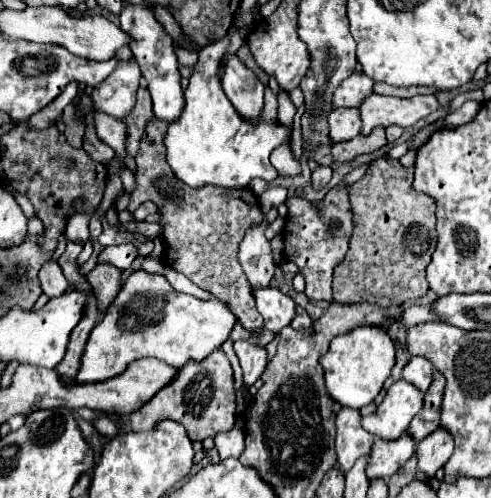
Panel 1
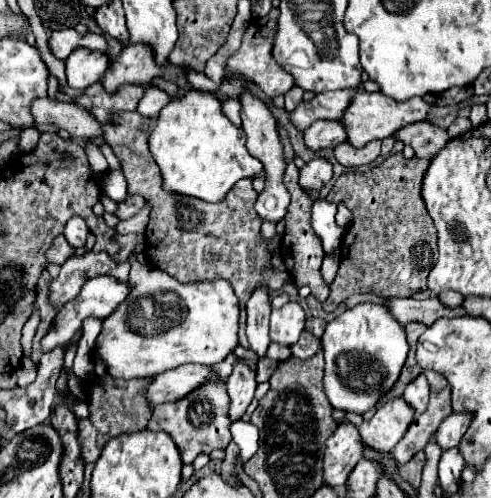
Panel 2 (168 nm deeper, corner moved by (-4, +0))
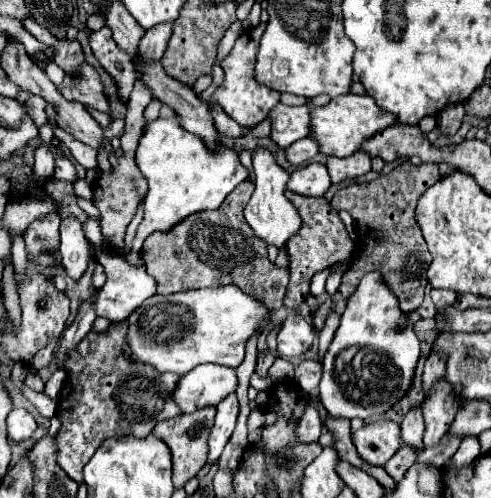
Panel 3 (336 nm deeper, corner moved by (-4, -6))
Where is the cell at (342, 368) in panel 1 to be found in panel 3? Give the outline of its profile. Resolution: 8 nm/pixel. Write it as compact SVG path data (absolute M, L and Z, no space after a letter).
M367 272L347 298L341 326L325 354L319 398L333 418L367 420L385 414L409 392L419 356L419 340L401 312L397 296L387 288L379 272Z

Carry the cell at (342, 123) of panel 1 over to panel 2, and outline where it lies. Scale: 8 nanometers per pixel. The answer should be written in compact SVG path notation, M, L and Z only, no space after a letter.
M341 120L313 122L313 126L305 130L305 144L313 150L335 148L341 142L345 142L345 126L341 126Z

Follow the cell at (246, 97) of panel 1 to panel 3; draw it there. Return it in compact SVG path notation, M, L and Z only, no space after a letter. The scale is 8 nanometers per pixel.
M257 150L253 154L253 170L255 170L255 192L245 208L245 220L265 244L283 248L287 240L297 232L297 228L301 228L301 216L285 196L289 174L281 166L277 166L269 150Z

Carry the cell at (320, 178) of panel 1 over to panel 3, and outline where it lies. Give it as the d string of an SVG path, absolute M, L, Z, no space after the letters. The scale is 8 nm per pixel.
M317 162L295 170L287 182L287 188L291 192L303 196L323 196L330 186L331 180L325 164L317 164Z

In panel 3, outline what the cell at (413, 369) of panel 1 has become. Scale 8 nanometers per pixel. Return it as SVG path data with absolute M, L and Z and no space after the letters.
M415 408L415 410L409 410L409 414L403 418L403 424L401 424L401 440L405 446L413 448L417 454L425 450L423 446L423 416L421 416L421 408Z

